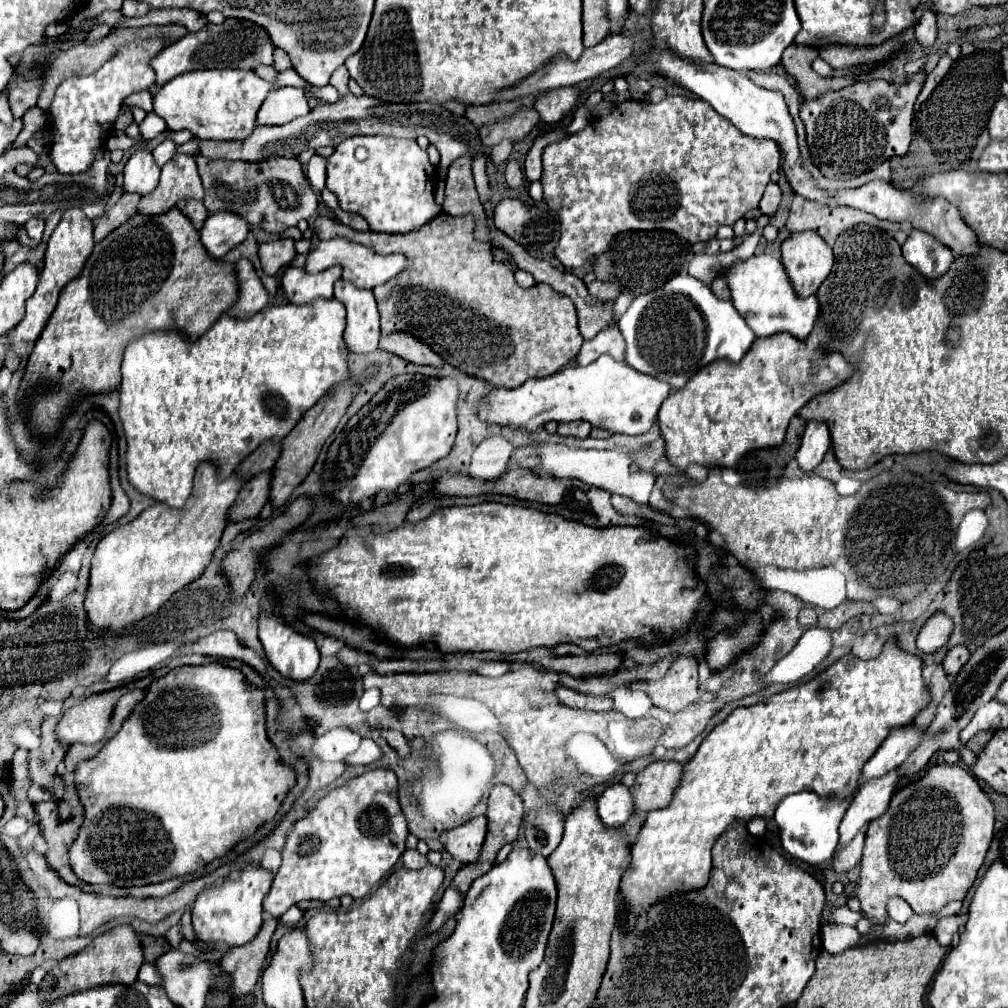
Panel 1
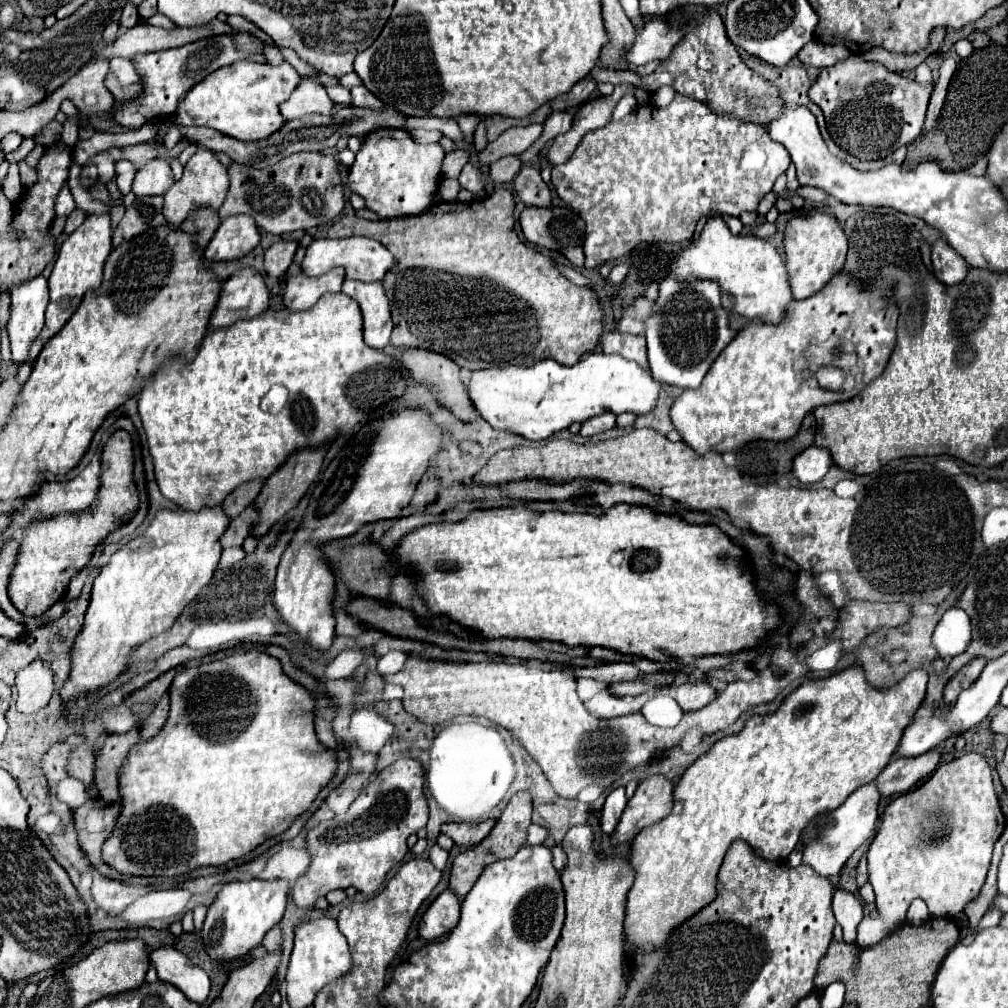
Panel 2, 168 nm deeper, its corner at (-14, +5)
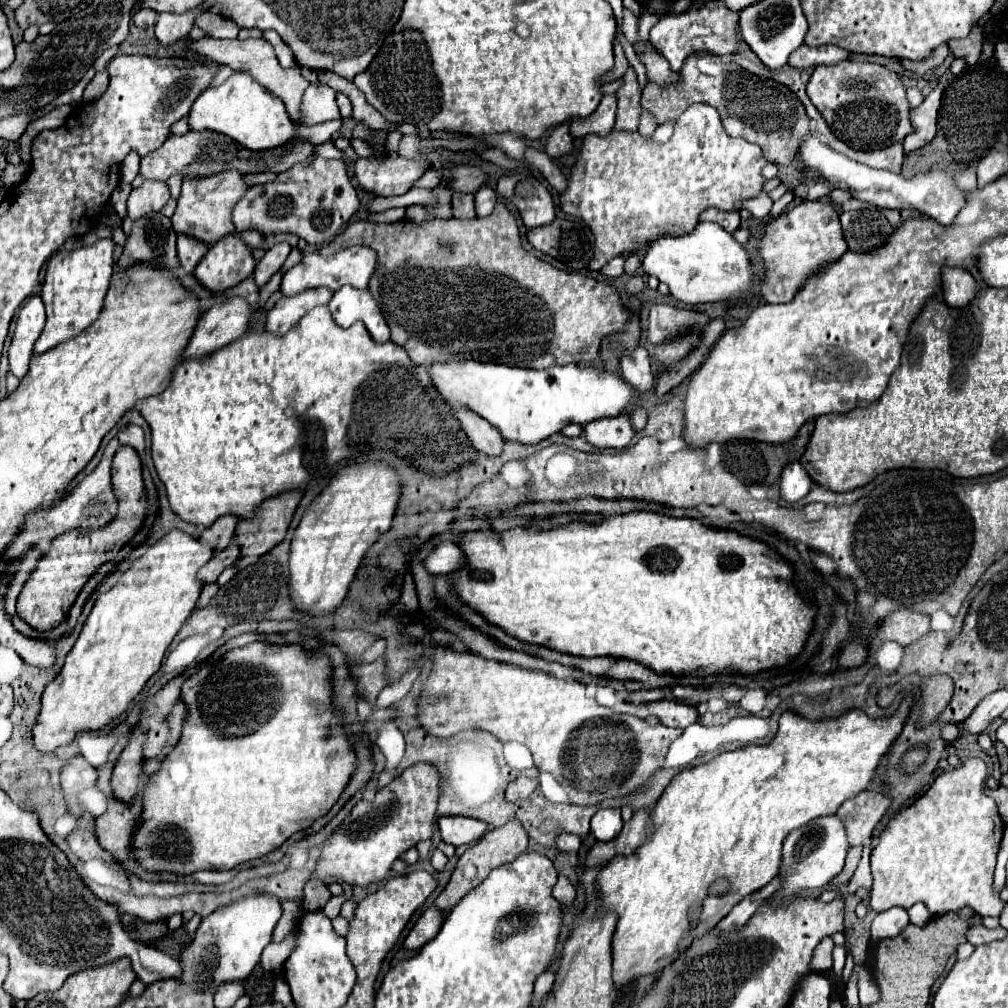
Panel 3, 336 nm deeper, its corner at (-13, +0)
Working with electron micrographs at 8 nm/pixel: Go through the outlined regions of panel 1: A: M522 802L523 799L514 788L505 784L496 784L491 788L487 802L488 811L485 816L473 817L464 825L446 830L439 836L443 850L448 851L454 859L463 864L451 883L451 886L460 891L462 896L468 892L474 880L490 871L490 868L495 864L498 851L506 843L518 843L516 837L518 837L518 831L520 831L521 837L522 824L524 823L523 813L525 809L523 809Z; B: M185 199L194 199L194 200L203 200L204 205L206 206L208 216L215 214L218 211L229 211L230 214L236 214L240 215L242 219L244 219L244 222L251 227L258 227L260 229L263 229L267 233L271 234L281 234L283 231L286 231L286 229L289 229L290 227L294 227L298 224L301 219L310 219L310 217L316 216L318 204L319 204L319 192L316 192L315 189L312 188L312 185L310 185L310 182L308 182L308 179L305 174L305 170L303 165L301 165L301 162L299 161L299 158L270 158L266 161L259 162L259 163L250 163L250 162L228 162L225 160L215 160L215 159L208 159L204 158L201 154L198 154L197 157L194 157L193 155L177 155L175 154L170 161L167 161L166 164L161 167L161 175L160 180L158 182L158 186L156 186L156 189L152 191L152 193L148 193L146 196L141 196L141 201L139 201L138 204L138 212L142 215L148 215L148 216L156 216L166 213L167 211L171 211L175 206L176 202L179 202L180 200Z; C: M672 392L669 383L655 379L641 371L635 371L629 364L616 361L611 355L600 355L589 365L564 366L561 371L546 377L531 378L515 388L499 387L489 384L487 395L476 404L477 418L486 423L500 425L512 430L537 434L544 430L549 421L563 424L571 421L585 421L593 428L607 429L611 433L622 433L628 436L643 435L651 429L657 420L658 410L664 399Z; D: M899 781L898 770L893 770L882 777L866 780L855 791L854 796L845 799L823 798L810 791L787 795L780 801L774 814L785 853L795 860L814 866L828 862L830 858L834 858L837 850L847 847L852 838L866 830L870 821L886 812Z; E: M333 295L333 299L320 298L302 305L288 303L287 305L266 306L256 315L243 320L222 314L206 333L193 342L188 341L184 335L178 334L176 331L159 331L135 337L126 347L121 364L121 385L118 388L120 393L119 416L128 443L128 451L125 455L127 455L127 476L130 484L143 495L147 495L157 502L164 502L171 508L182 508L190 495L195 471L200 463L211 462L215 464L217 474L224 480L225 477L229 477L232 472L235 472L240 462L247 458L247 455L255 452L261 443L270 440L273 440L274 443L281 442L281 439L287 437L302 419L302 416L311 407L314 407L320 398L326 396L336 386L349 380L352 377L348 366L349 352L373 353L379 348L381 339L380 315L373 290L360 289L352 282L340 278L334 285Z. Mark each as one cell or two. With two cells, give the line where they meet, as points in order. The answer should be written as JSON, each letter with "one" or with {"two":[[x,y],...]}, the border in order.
{"A":{"two":[[485,816],[486,832],[477,858],[473,862],[463,864]]},"B":{"two":[[196,157],[194,160],[204,190],[203,199]]},"C":"one","D":{"two":[[852,796],[839,820],[837,849]]},"E":{"two":[[334,298],[345,308],[345,326],[342,338],[349,351]]}}

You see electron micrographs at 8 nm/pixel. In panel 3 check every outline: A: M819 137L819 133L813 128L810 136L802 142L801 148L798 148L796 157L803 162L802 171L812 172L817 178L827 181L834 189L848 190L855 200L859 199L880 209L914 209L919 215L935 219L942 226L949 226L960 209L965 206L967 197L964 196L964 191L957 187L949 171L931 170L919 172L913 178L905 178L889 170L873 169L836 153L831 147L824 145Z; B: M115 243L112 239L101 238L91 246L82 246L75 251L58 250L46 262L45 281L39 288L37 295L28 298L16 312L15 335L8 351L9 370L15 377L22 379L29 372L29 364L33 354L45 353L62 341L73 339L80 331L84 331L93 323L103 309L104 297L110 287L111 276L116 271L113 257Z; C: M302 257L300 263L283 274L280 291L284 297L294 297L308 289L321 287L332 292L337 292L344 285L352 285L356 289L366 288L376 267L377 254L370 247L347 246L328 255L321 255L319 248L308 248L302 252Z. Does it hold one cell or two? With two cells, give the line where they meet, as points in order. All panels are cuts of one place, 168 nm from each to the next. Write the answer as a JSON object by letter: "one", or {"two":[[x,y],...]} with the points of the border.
{"A":"one","B":{"two":[[39,293],[45,309],[45,322],[40,334],[33,343],[34,353]]},"C":"one"}

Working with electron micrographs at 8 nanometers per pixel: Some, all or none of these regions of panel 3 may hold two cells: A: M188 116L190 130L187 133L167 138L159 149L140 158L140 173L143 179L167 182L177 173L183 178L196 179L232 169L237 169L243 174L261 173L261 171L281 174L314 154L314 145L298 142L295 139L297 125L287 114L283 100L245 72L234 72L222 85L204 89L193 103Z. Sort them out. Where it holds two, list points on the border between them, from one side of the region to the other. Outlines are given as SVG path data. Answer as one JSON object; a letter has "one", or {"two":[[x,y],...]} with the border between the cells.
{"A":{"two":[[190,130],[215,130],[251,150],[281,146],[294,138]]}}

